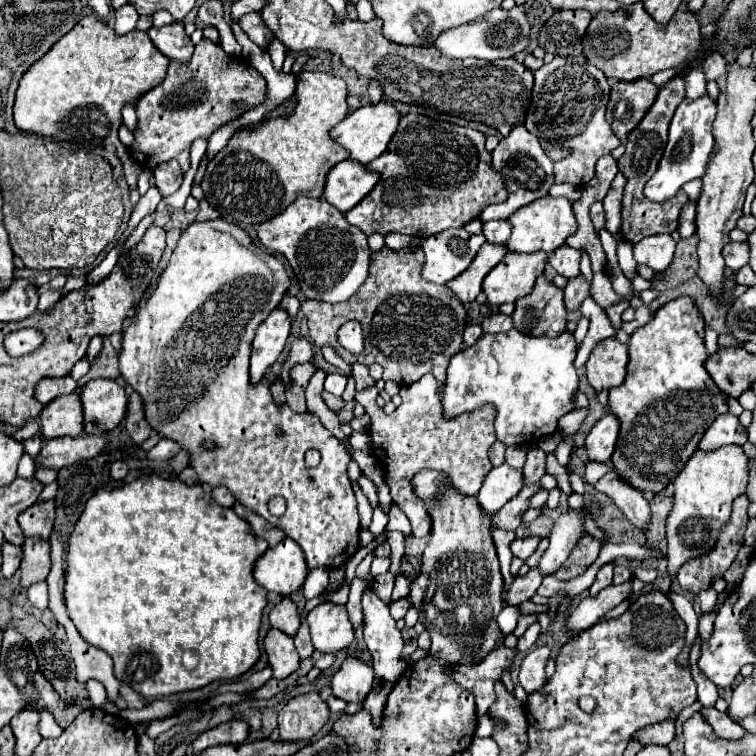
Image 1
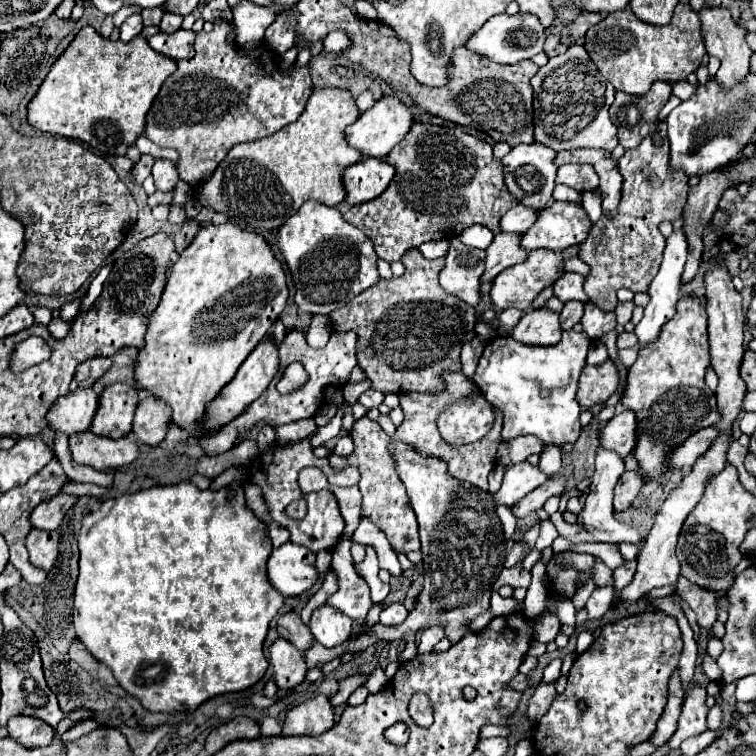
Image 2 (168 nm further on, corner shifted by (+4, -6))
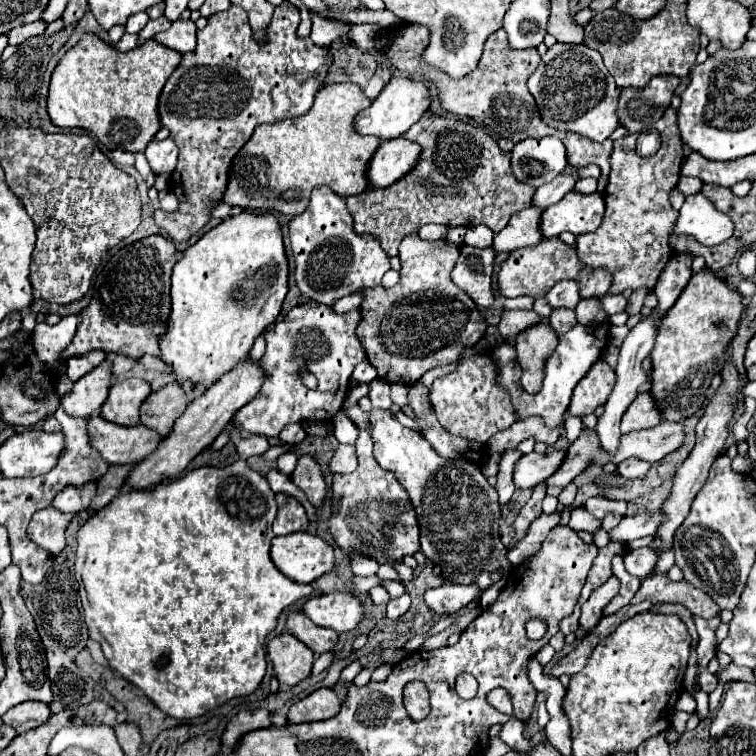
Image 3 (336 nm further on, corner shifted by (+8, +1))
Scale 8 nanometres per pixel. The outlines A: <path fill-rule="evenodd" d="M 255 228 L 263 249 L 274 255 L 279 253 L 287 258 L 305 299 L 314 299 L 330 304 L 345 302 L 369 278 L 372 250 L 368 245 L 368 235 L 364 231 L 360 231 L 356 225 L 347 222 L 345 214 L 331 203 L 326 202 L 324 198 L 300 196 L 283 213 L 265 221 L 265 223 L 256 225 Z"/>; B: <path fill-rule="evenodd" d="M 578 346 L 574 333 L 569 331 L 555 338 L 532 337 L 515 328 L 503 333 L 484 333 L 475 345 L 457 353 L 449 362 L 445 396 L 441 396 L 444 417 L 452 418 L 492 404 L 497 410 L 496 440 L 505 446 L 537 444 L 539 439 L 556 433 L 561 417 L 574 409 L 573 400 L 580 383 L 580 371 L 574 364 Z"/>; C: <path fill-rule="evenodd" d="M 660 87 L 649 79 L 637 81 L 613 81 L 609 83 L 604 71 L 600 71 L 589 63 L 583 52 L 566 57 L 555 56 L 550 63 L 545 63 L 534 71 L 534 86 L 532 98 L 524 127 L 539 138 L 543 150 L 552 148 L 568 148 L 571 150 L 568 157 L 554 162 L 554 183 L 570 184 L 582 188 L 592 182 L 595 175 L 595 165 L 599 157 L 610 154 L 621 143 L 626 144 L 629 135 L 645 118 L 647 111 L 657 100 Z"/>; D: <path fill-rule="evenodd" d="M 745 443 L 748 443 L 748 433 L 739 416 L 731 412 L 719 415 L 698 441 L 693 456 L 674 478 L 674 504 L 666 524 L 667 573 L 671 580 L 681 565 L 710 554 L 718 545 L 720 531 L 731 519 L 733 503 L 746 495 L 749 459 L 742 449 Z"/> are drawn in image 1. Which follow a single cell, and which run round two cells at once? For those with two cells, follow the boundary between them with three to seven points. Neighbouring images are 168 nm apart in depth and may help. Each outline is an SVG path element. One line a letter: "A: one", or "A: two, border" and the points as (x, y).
A: one
B: one
C: two, border (612, 83), (605, 110), (605, 120), (622, 142)
D: two, border (741, 446), (727, 444), (714, 450), (697, 450)

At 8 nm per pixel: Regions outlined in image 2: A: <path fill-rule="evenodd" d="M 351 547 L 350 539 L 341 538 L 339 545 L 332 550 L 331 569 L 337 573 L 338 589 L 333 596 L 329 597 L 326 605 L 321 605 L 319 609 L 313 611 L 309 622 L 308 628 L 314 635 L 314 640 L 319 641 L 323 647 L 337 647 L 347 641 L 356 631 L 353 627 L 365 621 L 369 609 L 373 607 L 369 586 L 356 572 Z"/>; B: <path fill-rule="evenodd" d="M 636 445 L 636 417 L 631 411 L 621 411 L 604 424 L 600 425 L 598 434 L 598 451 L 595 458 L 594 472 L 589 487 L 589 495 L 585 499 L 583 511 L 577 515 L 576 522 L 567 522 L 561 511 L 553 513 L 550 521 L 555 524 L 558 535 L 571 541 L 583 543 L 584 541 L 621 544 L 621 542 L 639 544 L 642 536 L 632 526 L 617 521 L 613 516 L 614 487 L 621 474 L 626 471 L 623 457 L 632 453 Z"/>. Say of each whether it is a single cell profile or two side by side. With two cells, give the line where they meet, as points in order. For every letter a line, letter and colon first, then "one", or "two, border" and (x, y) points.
A: two, border (327, 604), (332, 604), (356, 623)
B: two, border (598, 448), (612, 449), (622, 457)

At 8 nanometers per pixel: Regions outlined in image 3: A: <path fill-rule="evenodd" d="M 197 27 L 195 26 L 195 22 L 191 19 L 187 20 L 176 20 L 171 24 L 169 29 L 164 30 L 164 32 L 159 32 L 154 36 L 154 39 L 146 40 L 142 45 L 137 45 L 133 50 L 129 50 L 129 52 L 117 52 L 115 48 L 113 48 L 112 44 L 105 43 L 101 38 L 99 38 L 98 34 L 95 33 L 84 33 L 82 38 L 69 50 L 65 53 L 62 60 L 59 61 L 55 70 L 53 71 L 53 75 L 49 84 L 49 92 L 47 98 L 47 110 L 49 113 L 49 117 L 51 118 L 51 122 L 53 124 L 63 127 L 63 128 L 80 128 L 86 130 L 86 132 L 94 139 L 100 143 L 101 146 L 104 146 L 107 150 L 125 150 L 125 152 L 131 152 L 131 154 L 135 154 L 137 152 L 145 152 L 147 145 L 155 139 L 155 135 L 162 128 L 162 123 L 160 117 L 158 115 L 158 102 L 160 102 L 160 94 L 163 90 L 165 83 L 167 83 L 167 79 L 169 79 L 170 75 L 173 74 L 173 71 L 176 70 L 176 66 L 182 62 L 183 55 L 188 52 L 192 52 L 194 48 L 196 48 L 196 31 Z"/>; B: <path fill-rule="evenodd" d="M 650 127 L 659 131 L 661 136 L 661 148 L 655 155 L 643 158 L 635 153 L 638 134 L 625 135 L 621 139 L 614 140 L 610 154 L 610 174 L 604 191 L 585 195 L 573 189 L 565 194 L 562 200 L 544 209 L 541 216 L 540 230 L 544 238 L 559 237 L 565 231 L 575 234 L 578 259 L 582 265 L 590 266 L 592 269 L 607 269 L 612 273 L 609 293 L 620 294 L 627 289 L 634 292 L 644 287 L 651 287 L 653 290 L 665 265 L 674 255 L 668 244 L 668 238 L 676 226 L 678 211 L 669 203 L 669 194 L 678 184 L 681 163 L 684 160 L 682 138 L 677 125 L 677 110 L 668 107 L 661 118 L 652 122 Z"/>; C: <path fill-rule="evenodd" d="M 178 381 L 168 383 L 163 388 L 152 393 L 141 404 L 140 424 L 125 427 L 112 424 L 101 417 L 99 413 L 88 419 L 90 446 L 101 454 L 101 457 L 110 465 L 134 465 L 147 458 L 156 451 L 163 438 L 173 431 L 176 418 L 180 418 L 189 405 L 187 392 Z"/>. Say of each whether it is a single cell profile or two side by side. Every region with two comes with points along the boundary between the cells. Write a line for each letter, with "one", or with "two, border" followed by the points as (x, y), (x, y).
A: two, border (154, 39), (169, 48), (175, 49), (182, 55)
B: two, border (603, 192), (605, 209), (602, 221), (594, 230), (577, 236)
C: two, border (140, 423), (156, 431), (162, 438)

